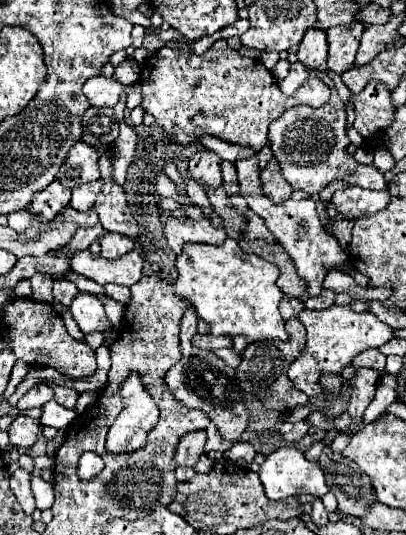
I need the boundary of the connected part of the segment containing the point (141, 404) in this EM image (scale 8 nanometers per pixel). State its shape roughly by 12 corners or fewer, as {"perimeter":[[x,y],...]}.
{"perimeter":[[138,375],[122,387],[124,411],[106,437],[112,453],[140,449],[158,407]]}

